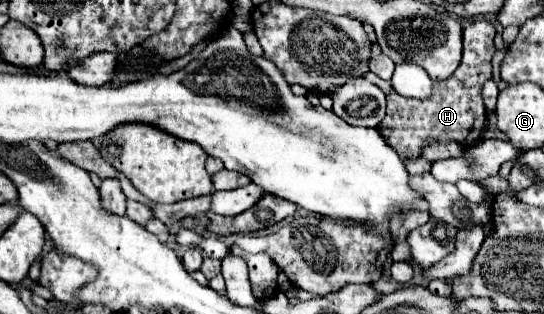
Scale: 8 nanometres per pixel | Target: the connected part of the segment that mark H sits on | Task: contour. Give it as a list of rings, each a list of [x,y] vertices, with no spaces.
[[[478,19],[464,27],[464,55],[460,67],[446,81],[433,84],[432,97],[426,101],[406,99],[398,93],[388,95],[388,111],[380,123],[380,133],[386,143],[402,157],[418,157],[422,147],[430,141],[456,141],[464,147],[474,145],[486,125],[486,107],[482,103],[482,85],[492,77],[492,55],[494,55],[494,25]]]

